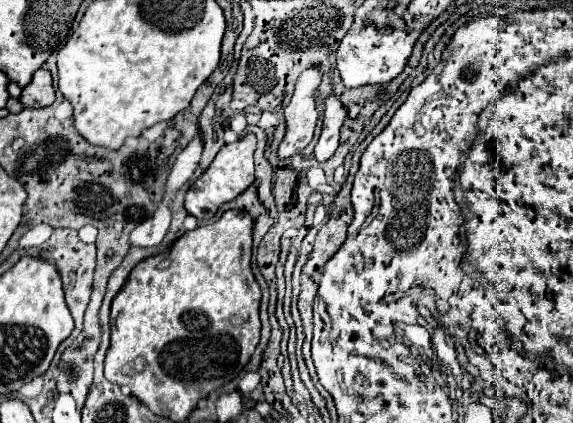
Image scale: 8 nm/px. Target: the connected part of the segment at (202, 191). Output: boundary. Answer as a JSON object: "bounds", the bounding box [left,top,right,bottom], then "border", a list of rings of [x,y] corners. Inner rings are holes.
{"bounds":[186,133,256,219],"border":[[[248,133],[246,137],[238,139],[236,143],[228,143],[220,149],[212,165],[204,171],[202,177],[198,177],[188,193],[186,193],[186,211],[194,215],[196,219],[212,219],[216,211],[228,203],[234,201],[238,195],[242,195],[252,183],[254,183],[254,151],[256,151],[256,135]]]}

